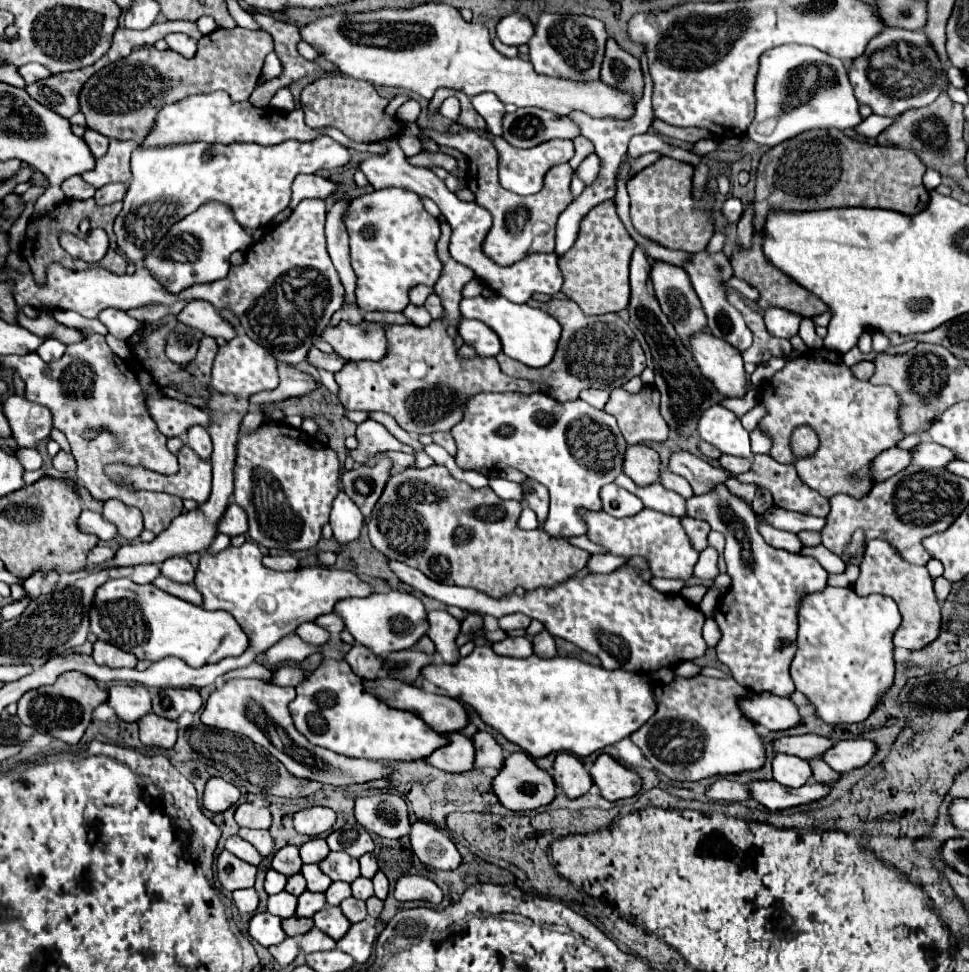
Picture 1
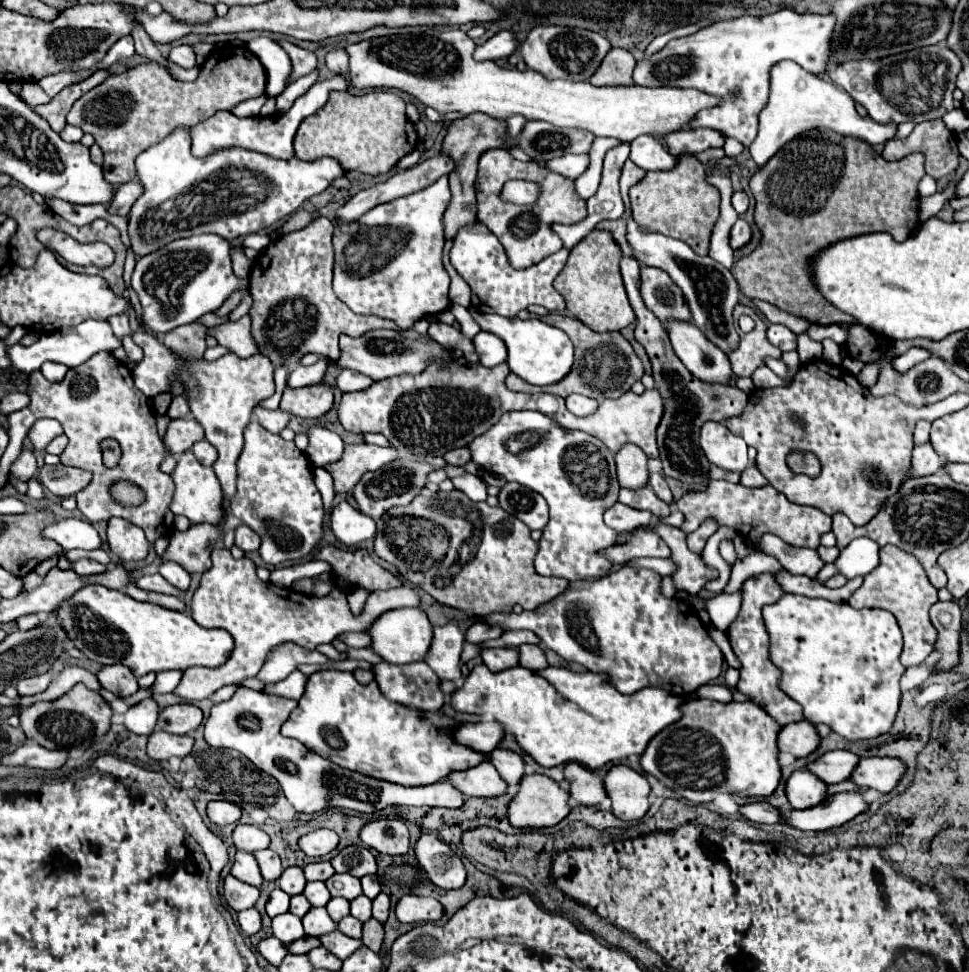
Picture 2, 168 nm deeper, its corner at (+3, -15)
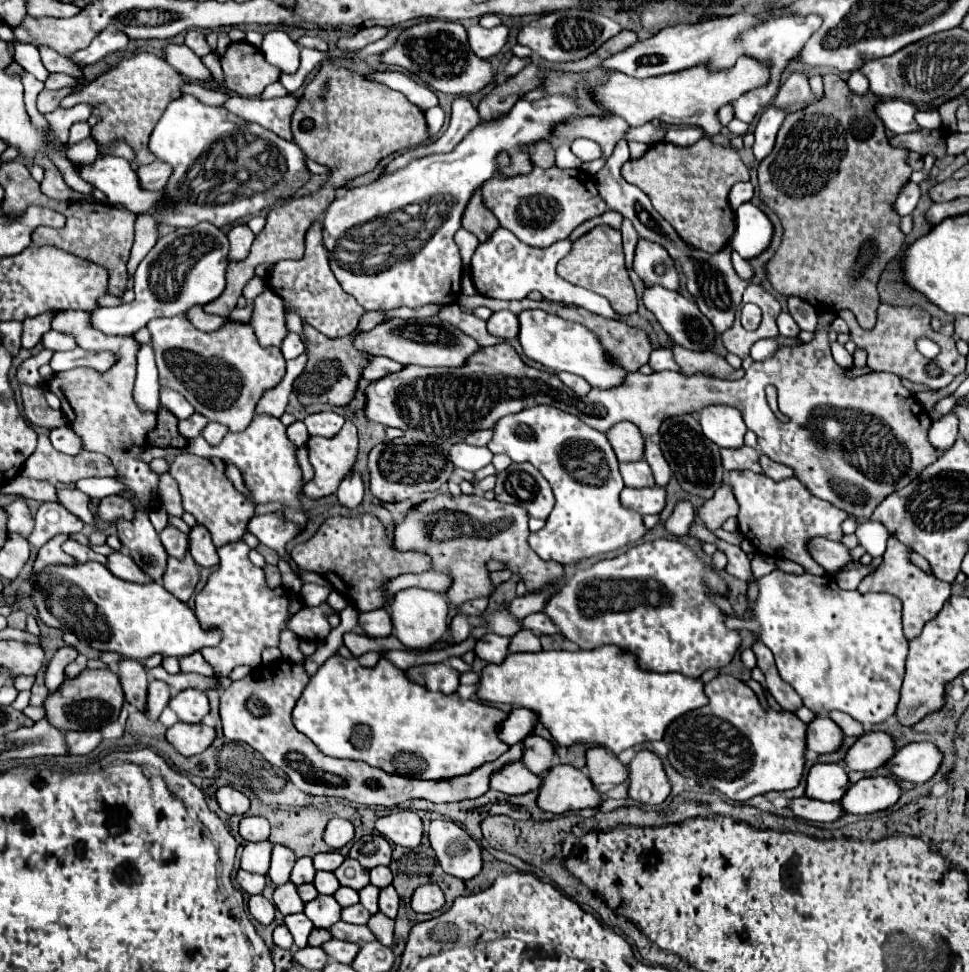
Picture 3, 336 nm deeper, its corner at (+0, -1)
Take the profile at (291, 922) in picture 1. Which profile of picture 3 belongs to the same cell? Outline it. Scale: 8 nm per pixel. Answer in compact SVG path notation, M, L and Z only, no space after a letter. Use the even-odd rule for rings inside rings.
M313 929L311 935L309 935L309 945L321 947L321 945L327 943L329 939L333 939L333 935L331 935L329 931L325 931L325 929Z

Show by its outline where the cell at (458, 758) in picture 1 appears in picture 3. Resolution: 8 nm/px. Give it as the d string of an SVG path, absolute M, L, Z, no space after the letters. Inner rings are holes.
M523 763L517 765L507 765L493 777L491 789L497 789L507 795L525 795L529 791L537 791L541 787L543 779L535 773L531 773Z

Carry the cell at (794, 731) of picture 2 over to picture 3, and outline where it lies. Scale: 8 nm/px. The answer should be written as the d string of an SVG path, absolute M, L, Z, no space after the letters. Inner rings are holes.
M817 717L817 721L811 721L807 725L807 749L813 749L819 755L839 751L843 739L845 735L841 727L829 717Z

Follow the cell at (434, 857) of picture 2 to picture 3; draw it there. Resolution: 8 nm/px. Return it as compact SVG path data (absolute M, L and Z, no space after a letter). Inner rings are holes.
M431 821L429 841L445 873L467 881L481 871L481 847L453 821Z

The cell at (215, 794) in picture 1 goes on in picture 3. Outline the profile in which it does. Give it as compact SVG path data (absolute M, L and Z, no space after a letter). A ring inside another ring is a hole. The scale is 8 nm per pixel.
M233 787L217 789L217 801L219 801L221 809L229 815L245 815L251 805L251 801L241 791L237 791Z

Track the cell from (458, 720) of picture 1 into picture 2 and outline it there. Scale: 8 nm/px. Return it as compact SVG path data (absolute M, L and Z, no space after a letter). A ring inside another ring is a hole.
M460 723L450 733L454 733L456 743L474 751L490 753L500 743L504 729L500 723Z

